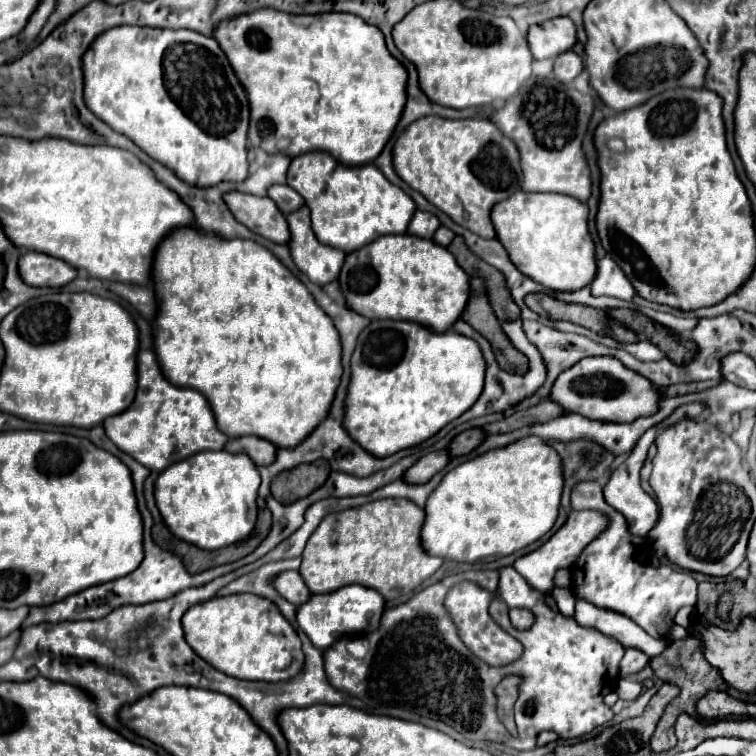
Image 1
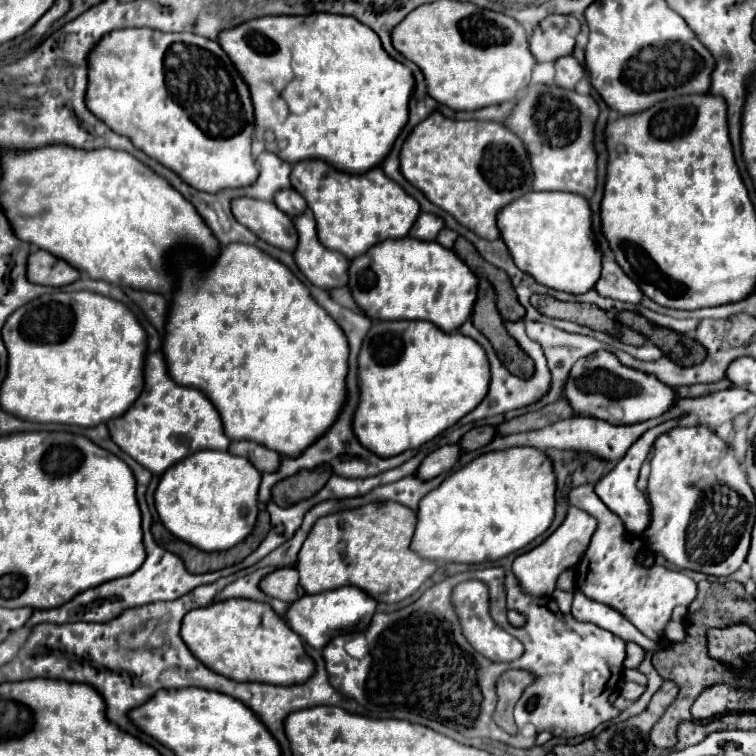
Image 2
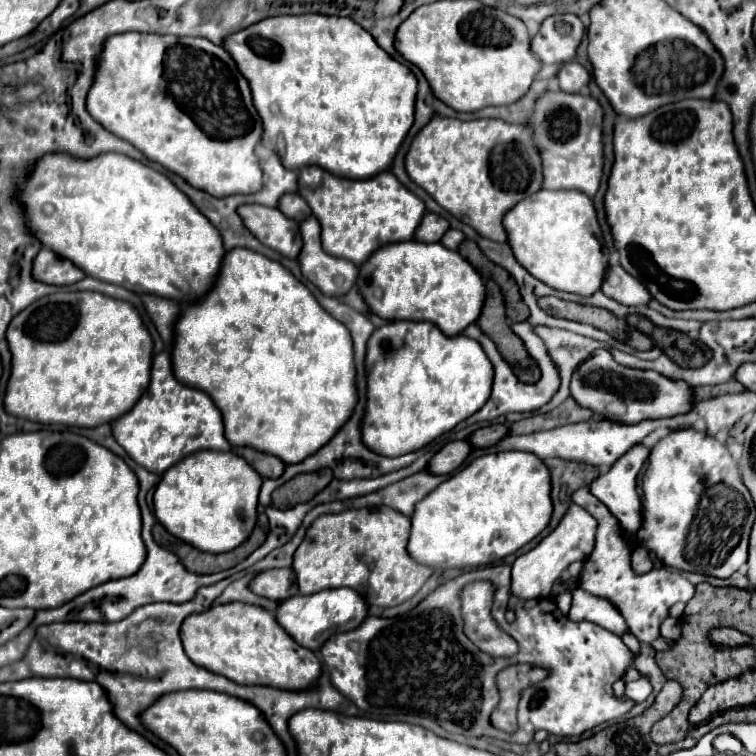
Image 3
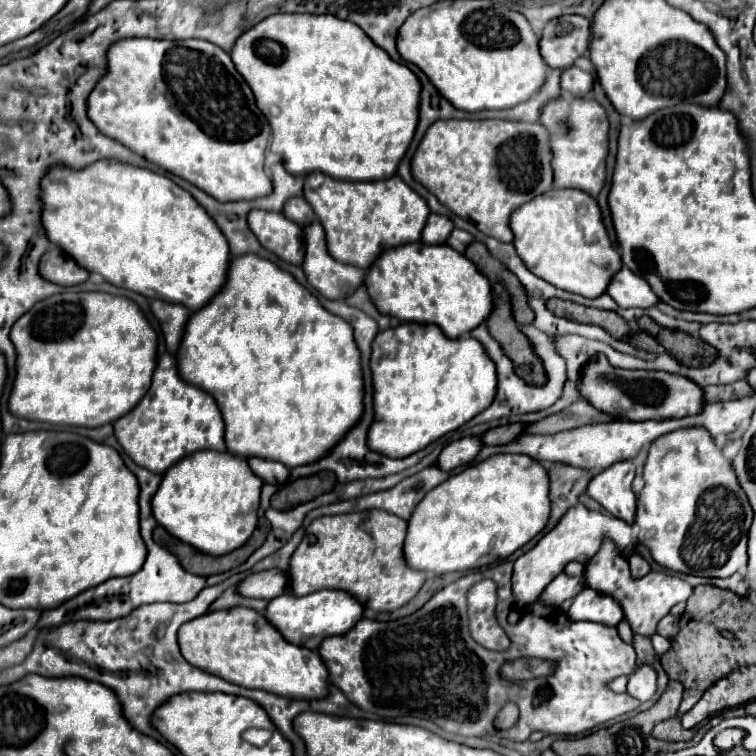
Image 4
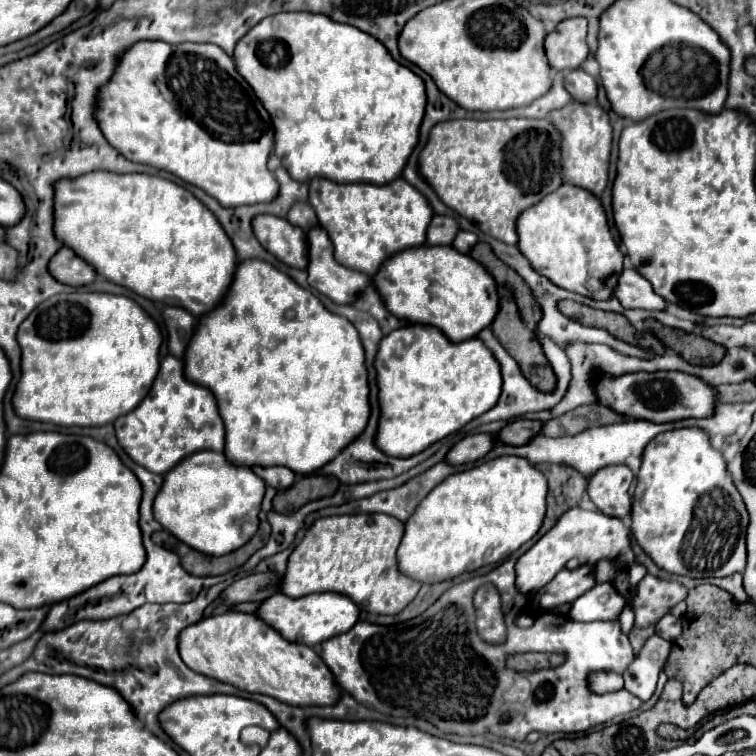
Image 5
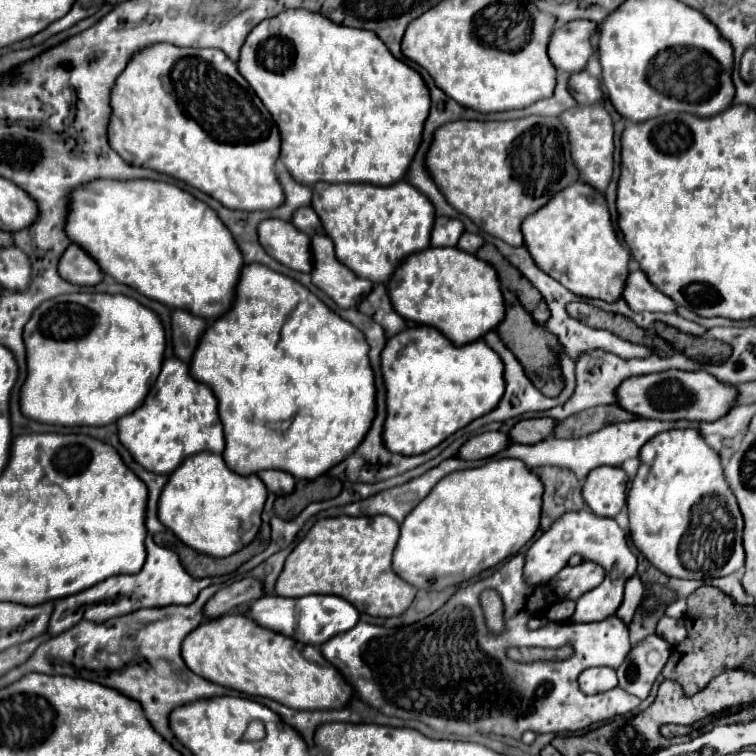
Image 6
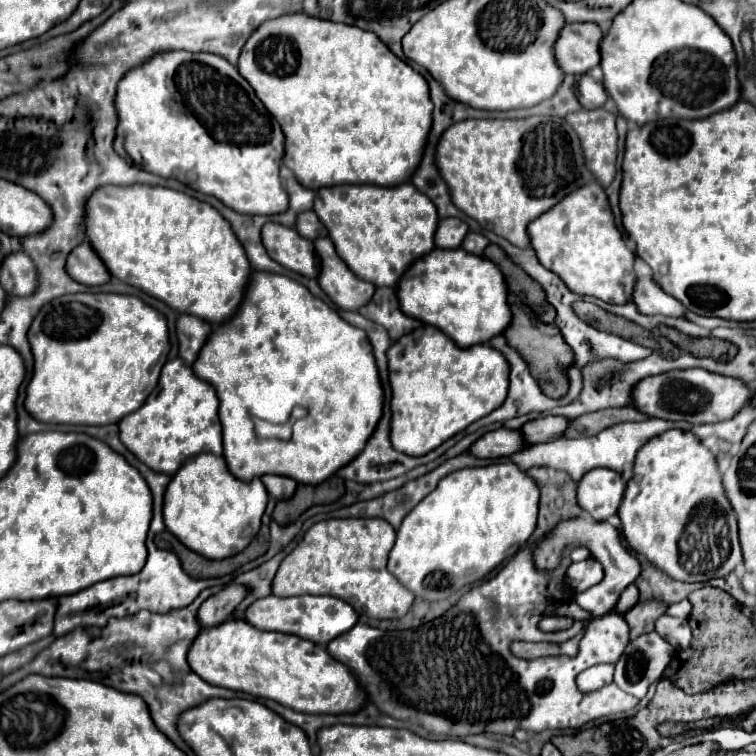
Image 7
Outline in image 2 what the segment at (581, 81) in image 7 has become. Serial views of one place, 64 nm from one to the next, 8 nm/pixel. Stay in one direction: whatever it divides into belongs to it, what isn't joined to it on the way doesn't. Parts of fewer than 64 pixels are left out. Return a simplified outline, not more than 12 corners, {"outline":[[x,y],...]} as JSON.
{"outline":[[572,54],[556,60],[556,84],[572,90],[584,68]]}

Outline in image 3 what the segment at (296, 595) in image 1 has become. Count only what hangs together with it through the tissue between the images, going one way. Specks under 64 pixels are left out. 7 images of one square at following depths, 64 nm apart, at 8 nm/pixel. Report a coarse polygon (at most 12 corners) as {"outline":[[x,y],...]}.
{"outline":[[292,568],[266,570],[252,580],[258,596],[280,600],[298,594]]}

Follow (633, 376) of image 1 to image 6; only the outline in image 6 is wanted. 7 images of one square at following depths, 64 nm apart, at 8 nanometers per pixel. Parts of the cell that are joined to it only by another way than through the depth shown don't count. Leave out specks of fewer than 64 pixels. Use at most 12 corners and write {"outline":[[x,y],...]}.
{"outline":[[706,372],[626,378],[616,404],[638,418],[714,422],[736,390]]}

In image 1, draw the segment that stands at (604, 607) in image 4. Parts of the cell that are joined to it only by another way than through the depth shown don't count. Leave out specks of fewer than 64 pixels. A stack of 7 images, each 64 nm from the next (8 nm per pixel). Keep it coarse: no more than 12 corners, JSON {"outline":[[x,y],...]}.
{"outline":[[576,600],[574,620],[650,658],[666,640],[648,636],[624,614]]}

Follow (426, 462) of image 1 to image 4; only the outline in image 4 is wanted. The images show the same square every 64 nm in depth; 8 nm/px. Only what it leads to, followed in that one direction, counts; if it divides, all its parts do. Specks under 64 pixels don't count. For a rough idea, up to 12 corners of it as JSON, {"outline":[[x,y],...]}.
{"outline":[[478,436],[448,444],[438,456],[440,470],[450,472],[476,458]]}

